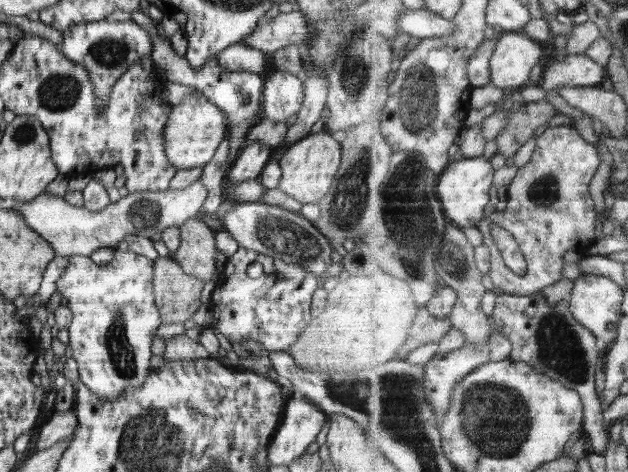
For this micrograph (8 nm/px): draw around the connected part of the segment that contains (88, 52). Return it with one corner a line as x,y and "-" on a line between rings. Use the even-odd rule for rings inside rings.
103,19
93,22
79,22
62,31
63,40
57,45
59,51
82,65
89,73
93,85
95,85
96,110
103,111
107,108
111,87
129,66
135,65
139,58
153,52
153,41
147,29
143,29
133,19
129,21
111,21

